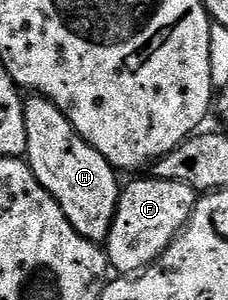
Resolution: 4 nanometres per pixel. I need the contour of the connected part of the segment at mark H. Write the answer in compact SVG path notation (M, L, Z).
M30 96L24 106L27 160L35 179L39 179L41 186L56 199L63 215L67 215L71 227L75 227L79 235L94 243L105 242L123 188L122 182L117 182L118 170L77 134L63 111L59 111L47 97Z

